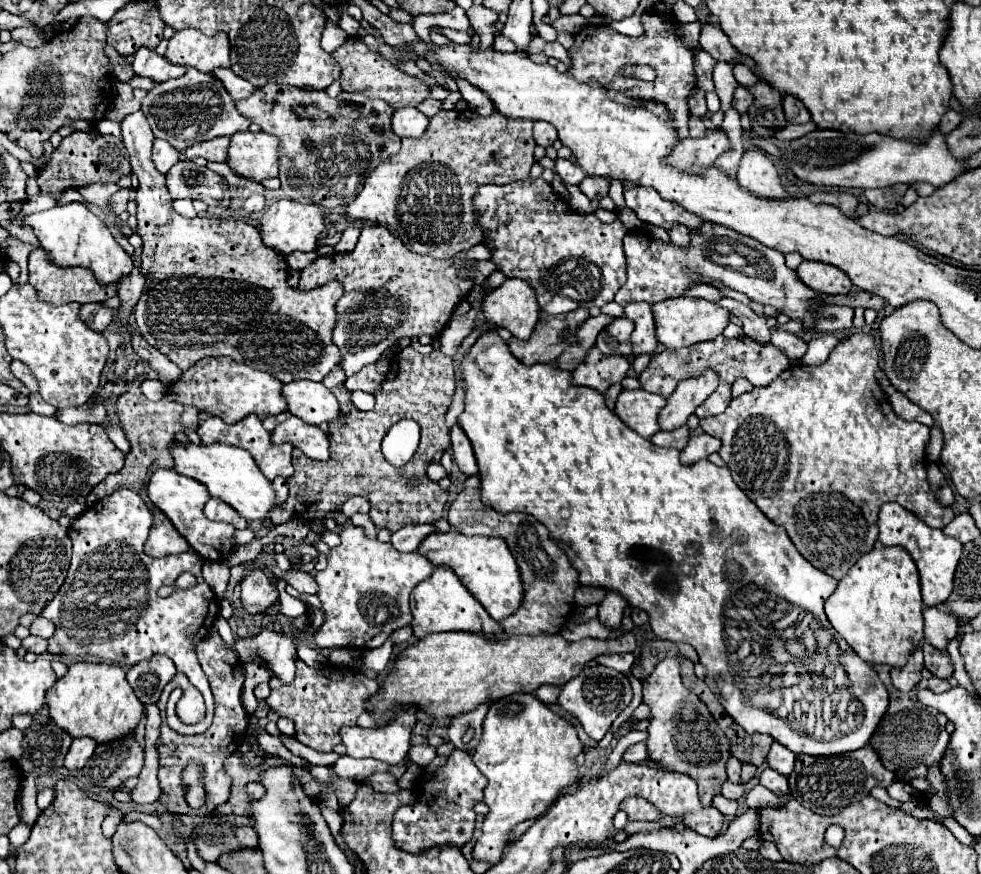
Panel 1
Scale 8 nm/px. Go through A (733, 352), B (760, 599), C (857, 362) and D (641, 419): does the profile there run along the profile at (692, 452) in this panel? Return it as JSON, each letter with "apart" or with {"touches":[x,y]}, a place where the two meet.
{"A":"apart","B":{"touches":[689,464]},"C":{"touches":[717,437]},"D":"apart"}

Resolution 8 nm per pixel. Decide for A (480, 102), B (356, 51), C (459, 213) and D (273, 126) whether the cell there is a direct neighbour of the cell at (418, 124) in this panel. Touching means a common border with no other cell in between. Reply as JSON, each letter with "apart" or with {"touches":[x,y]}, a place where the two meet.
{"A":"apart","B":{"touches":[405,106]},"C":{"touches":[421,134]},"D":{"touches":[391,126]}}

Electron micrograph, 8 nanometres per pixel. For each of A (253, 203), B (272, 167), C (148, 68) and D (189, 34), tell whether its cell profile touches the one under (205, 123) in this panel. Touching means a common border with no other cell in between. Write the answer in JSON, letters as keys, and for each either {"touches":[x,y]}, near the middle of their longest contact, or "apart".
{"A":"apart","B":{"touches":[238,131]},"C":{"touches":[174,77]},"D":{"touches":[200,70]}}

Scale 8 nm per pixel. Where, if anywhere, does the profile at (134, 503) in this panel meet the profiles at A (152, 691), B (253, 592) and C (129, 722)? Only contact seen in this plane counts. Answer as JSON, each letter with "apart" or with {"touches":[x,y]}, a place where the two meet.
{"A":{"touches":[155,654]},"B":"apart","C":{"touches":[115,663]}}

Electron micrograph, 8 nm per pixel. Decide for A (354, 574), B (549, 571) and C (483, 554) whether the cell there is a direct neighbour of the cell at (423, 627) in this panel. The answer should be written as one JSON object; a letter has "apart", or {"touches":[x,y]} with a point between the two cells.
{"A":{"touches":[412,591]},"B":{"touches":[501,627]},"C":{"touches":[469,591]}}

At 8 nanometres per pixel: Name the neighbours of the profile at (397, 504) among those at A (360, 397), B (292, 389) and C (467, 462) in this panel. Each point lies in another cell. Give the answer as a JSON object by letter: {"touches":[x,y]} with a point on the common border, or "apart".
{"A":{"touches":[363,410]},"B":{"touches":[338,401]},"C":{"touches":[449,440]}}

